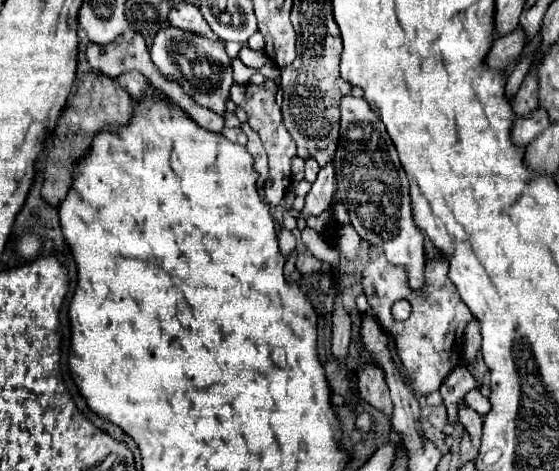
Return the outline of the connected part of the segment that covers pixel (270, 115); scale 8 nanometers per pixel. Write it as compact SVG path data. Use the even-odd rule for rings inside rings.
M266 80L264 84L256 86L256 84L234 84L230 88L230 98L234 100L236 106L244 108L248 114L248 124L260 134L264 150L268 154L268 162L270 162L270 174L268 180L264 182L264 198L270 206L278 206L288 190L288 186L292 184L292 158L296 156L296 144L290 138L286 126L282 124L282 114L280 114L280 106L276 104L276 84L272 80Z

